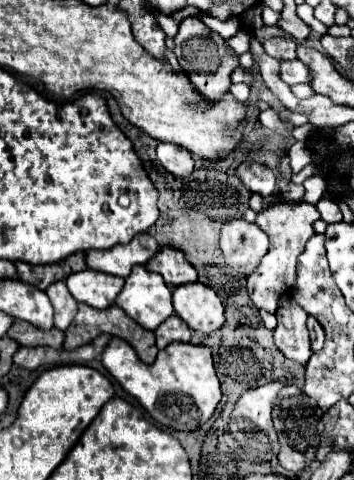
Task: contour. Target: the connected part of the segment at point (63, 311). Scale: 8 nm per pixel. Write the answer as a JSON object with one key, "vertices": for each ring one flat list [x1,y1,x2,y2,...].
{"vertices":[[62,280,50,284,46,294,54,306,54,326,58,330,66,330,74,320,74,314,78,312,78,302,74,302,70,292,66,290,66,282]]}

